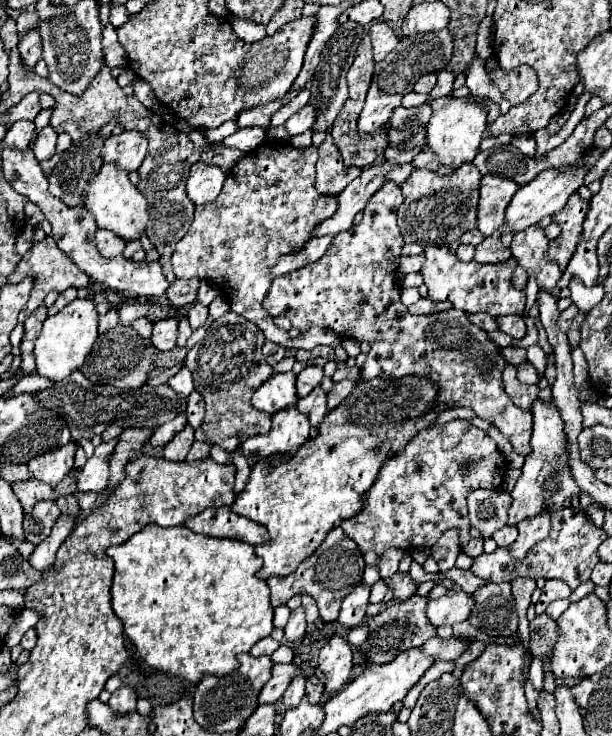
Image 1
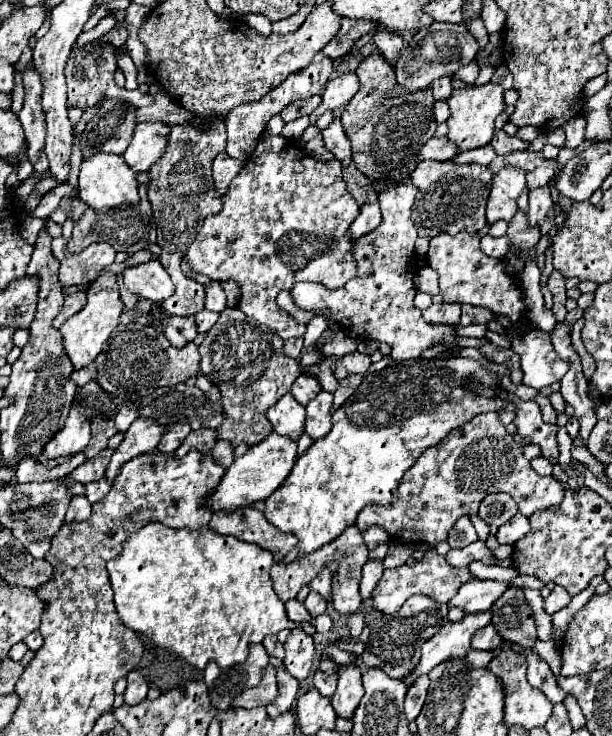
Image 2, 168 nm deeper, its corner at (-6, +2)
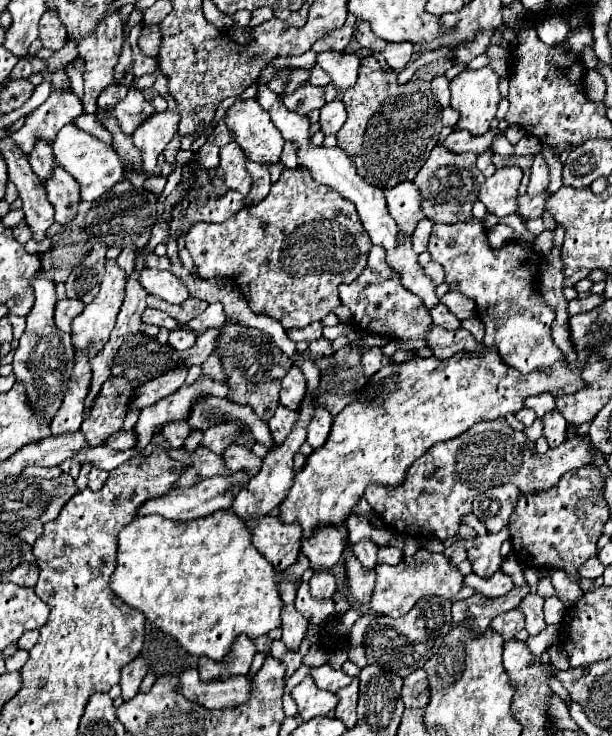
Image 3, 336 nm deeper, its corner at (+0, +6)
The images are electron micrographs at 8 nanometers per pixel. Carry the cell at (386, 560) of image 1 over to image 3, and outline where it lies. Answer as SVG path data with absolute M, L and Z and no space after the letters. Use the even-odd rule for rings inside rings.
M384 546L378 550L378 564L398 564L404 558L404 552L400 548Z

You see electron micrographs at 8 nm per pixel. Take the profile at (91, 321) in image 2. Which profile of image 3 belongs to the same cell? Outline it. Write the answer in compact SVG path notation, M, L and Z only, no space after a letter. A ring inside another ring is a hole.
M106 260L106 274L104 274L98 296L72 322L74 348L94 348L96 346L98 350L102 350L102 346L110 340L110 332L112 332L112 328L116 324L116 316L118 316L120 306L124 302L124 286L126 286L126 272L118 266L116 260Z

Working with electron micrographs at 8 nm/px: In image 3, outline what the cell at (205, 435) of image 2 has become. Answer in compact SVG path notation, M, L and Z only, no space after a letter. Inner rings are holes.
M224 422L218 426L212 426L204 430L204 440L202 446L210 448L216 454L222 454L230 444L234 444L242 434L244 434L244 424L240 422Z

